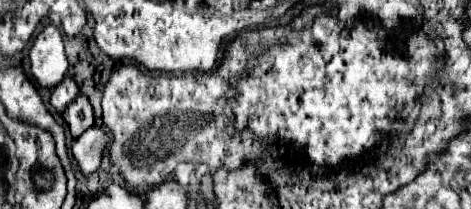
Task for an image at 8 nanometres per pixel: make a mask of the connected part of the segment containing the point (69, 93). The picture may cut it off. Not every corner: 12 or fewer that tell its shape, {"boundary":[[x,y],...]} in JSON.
{"boundary":[[64,78],[54,90],[50,104],[64,112],[78,96],[72,78]]}

